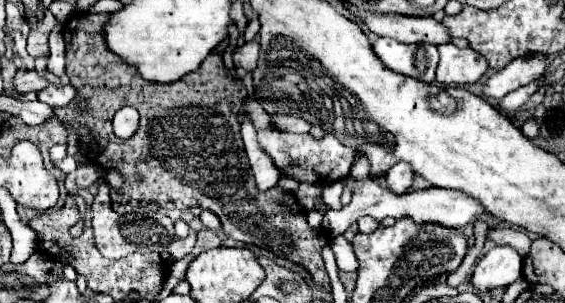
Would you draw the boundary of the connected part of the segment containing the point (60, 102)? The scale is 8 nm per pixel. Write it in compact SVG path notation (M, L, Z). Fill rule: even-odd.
M49 83L45 89L41 89L37 93L39 101L43 101L43 103L47 103L51 107L65 107L65 105L69 105L69 101L75 95L77 95L77 91L75 91L75 87L71 83L59 83L59 85Z

